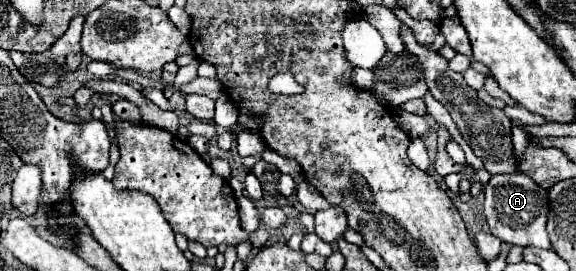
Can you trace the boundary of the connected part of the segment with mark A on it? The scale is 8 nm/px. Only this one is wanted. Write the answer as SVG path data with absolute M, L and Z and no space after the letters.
M494 174L490 182L484 186L484 214L488 218L490 230L510 244L520 246L536 246L536 248L550 248L550 238L546 232L548 222L548 190L538 186L526 174Z

